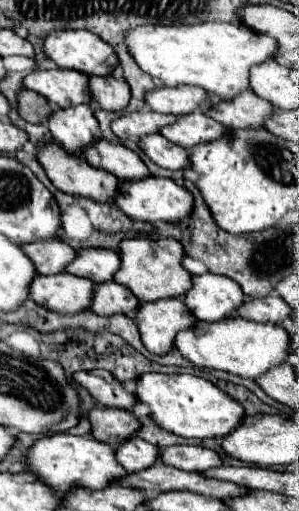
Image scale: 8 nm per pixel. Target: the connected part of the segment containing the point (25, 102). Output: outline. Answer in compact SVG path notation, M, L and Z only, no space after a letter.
M22 88L18 92L18 114L32 124L42 124L52 114L52 106L38 92Z

